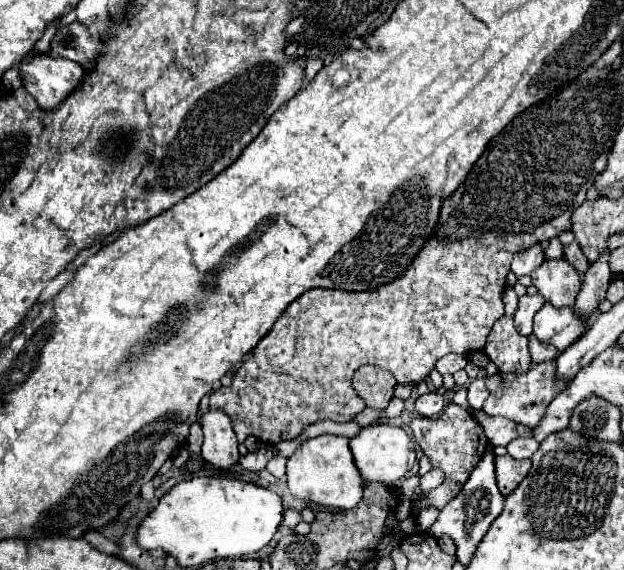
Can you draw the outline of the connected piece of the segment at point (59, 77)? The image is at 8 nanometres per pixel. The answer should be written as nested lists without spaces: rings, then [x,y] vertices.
[[[34,54],[28,62],[22,62],[20,74],[24,80],[24,88],[36,98],[42,110],[54,110],[58,104],[62,104],[62,100],[66,100],[72,90],[78,90],[78,84],[82,84],[82,78],[86,76],[80,64],[74,64],[72,60],[60,56],[52,58],[50,54]]]

